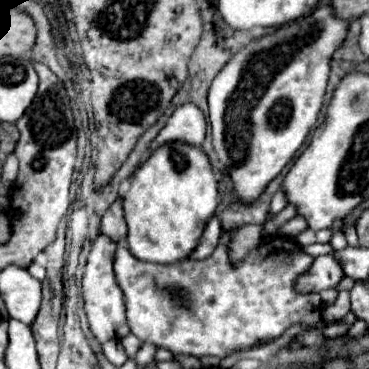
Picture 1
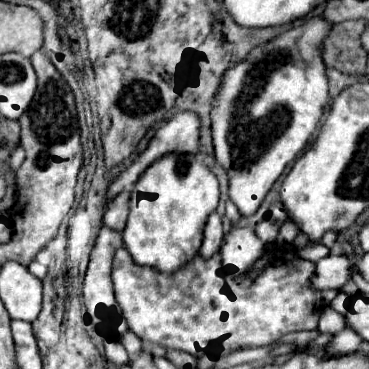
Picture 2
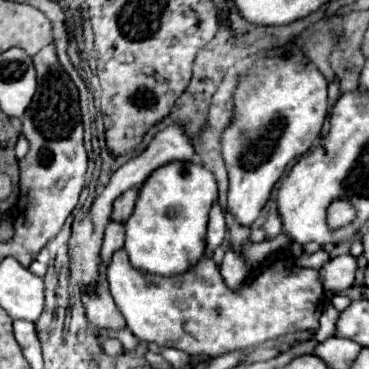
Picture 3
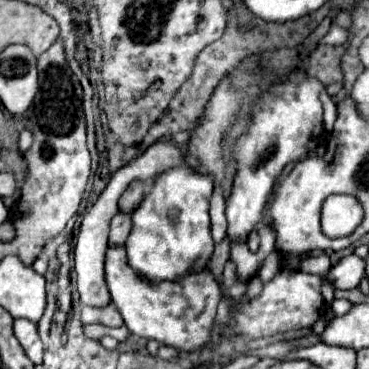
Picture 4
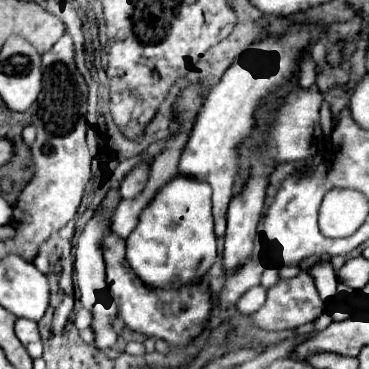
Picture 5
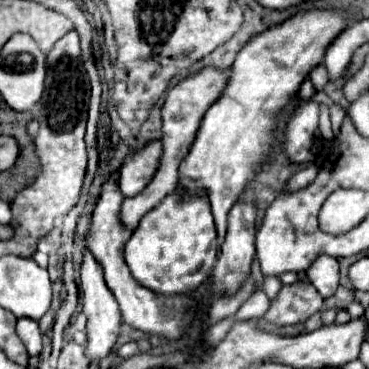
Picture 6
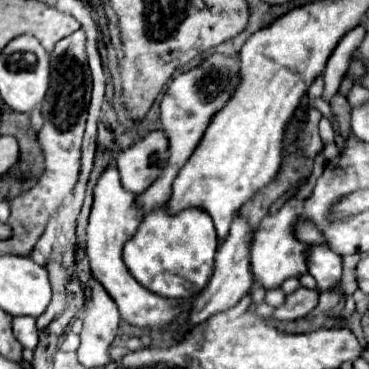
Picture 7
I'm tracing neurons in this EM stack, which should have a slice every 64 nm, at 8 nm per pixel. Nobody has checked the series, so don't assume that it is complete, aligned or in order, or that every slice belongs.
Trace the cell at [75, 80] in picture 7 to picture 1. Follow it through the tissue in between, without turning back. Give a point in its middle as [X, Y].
[48, 150]

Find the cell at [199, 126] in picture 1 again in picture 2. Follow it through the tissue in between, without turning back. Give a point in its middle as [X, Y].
[182, 135]

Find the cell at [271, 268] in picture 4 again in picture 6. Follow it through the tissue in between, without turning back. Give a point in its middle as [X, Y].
[272, 286]

